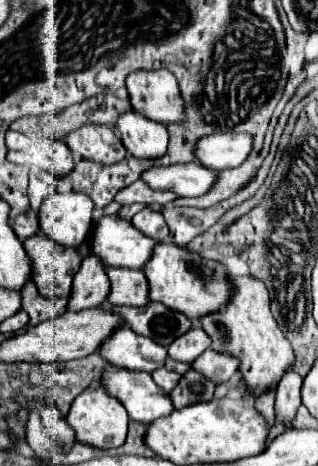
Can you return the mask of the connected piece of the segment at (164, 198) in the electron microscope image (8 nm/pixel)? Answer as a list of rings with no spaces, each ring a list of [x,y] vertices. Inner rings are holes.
[[[135,181],[131,183],[129,187],[121,189],[117,195],[115,195],[115,201],[119,205],[129,205],[129,203],[161,203],[161,205],[167,205],[171,201],[175,201],[177,195],[171,193],[171,191],[155,191],[151,189],[145,181]]]

